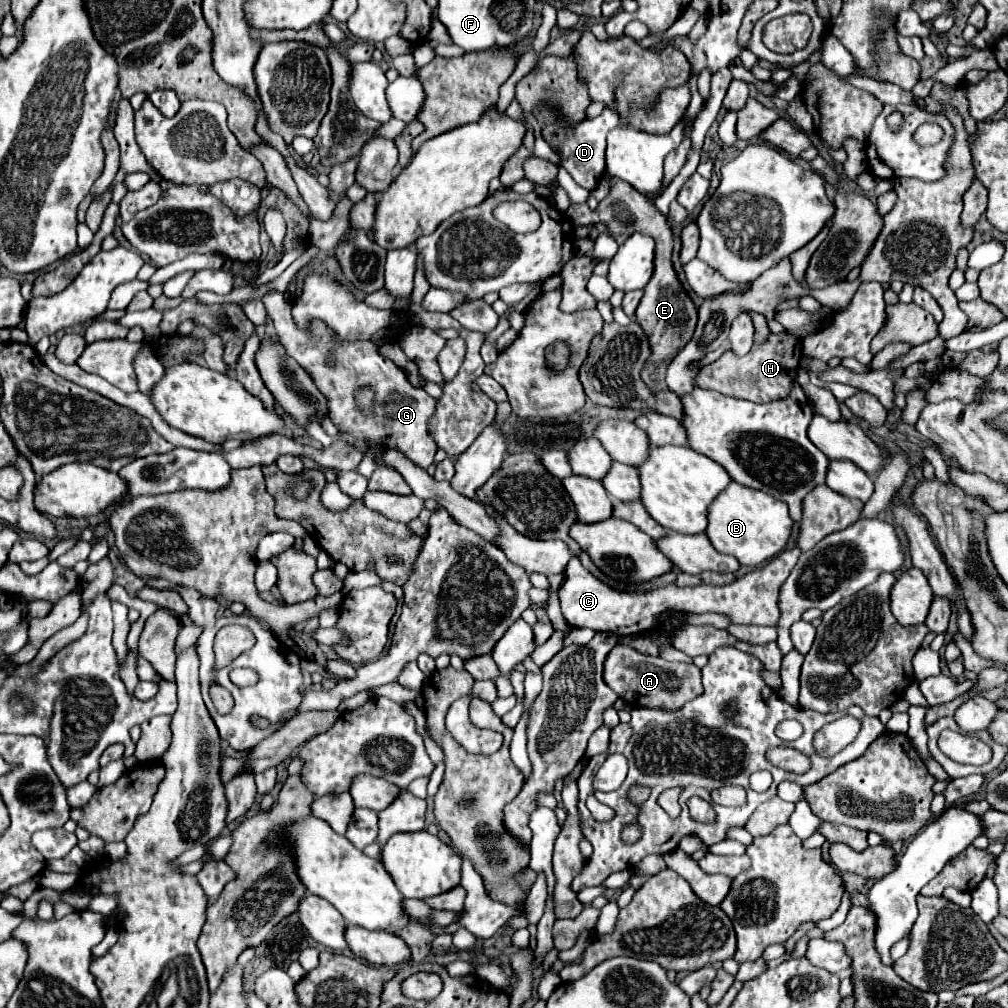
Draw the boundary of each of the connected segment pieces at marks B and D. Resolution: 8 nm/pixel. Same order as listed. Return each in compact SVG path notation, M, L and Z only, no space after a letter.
M731 481L713 499L707 509L707 521L709 525L705 533L713 547L721 553L733 555L745 567L759 567L761 563L777 555L785 547L793 527L793 521L787 513L787 505L783 505L783 501L777 501L763 491L755 491L735 481Z
M603 109L603 113L599 117L585 119L583 123L577 125L577 129L569 131L559 125L545 125L541 133L551 147L557 147L561 165L569 171L569 175L575 179L575 183L587 191L593 191L605 171L605 133L609 133L615 125L619 125L617 113L611 109Z

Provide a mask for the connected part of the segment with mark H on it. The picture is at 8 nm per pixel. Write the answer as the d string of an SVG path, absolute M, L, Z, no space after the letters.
M771 333L769 341L763 345L753 345L745 357L735 357L733 351L725 351L717 361L701 367L695 377L697 387L709 389L709 385L719 385L723 395L747 399L751 403L771 403L787 397L787 389L795 381L799 369L801 349L799 339L791 333L775 335Z

